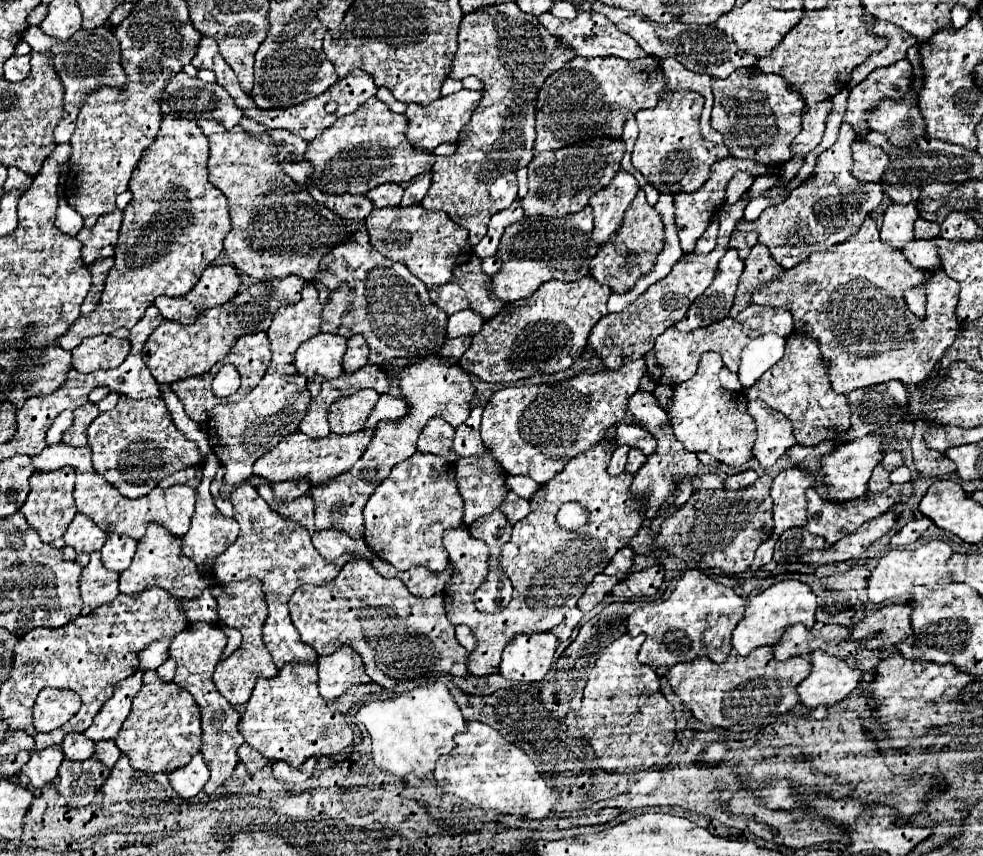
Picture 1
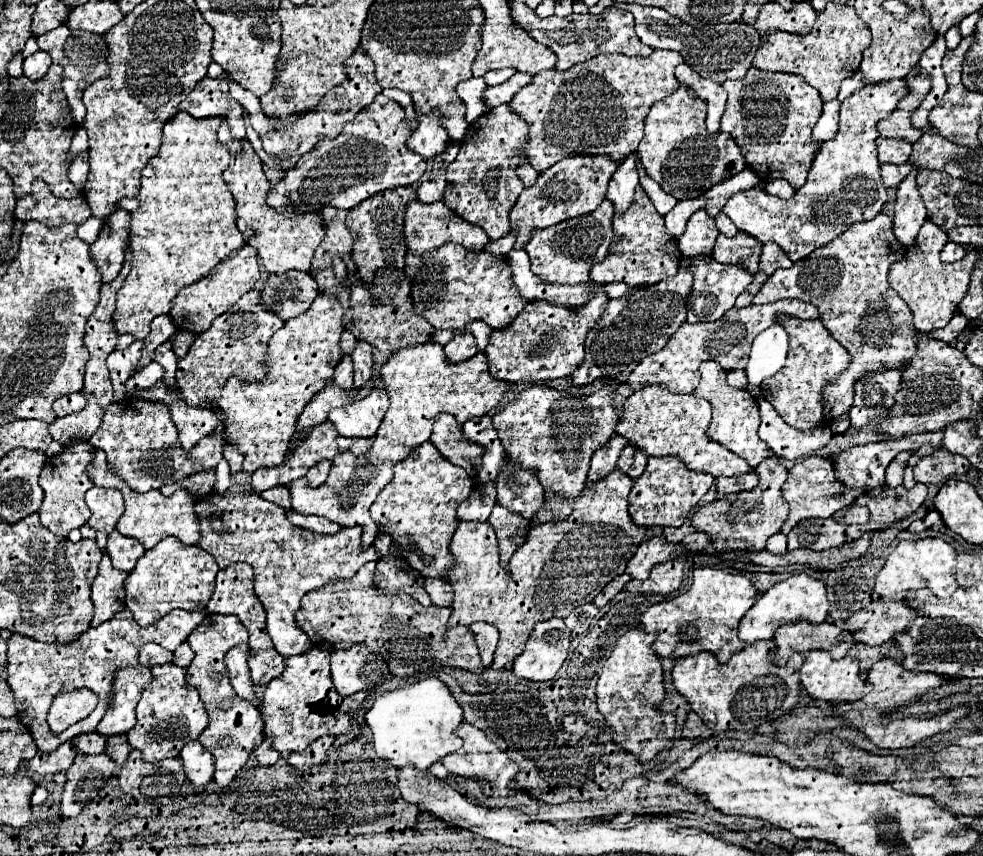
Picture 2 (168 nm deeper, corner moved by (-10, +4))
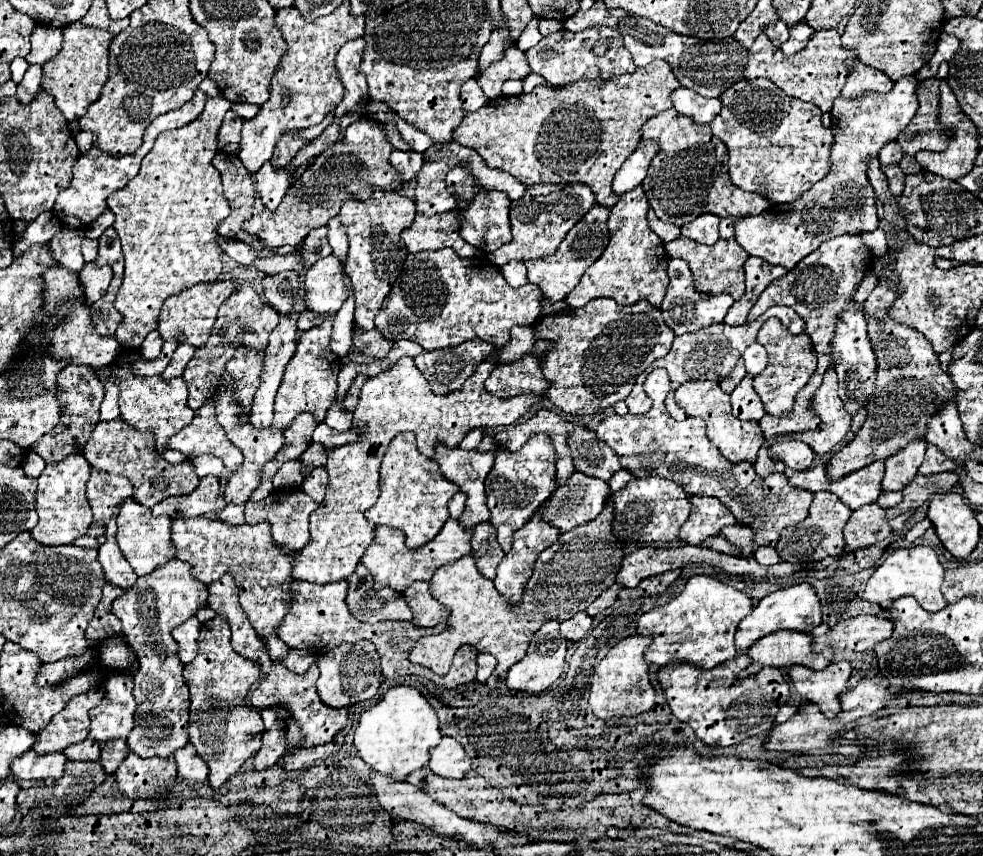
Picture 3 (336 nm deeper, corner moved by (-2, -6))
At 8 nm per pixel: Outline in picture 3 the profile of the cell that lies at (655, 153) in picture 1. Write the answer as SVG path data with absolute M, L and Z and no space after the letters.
M670 108L642 126L642 140L658 142L658 154L654 156L654 162L650 162L642 188L646 190L650 208L660 220L684 226L704 212L718 214L720 218L746 214L754 216L770 206L760 194L744 192L730 182L726 146L722 140L712 136L710 126L696 124Z

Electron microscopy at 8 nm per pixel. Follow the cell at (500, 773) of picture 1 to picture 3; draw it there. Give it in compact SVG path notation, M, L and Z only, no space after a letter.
M442 736L440 744L430 750L430 770L444 778L464 778L466 772L472 768L466 750L450 736Z

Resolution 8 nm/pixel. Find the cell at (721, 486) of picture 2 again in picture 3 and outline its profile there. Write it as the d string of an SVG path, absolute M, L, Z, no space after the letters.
M692 496L690 502L694 504L692 514L688 516L686 524L680 528L680 540L686 544L700 544L708 536L716 536L722 526L736 524L736 518L718 502L718 498L710 496Z

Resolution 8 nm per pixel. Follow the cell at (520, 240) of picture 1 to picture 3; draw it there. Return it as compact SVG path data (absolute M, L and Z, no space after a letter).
M594 206L566 234L566 238L560 242L560 248L552 256L524 262L526 268L528 268L528 282L536 284L546 294L546 298L550 298L552 302L566 298L572 292L572 288L580 282L580 278L586 272L586 268L590 264L594 264L598 260L598 256L602 256L602 252L606 248L606 242L608 242L608 228L606 228L608 214L610 214L610 208L606 208L606 206Z

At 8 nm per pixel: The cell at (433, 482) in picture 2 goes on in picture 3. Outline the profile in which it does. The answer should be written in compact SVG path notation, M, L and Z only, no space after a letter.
M410 432L398 434L388 446L380 468L380 498L366 510L366 520L376 526L388 526L406 534L408 548L422 548L440 532L450 518L448 502L458 492L458 486L448 482L434 460L428 460L416 450L416 438Z

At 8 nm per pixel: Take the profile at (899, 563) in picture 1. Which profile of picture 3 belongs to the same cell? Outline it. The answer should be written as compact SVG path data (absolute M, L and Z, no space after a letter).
M914 546L910 550L894 550L870 576L866 590L864 590L864 600L880 606L888 606L896 598L902 596L914 596L918 604L928 610L928 612L938 612L946 606L946 600L942 598L940 586L944 578L944 566L940 564L936 552L930 546Z

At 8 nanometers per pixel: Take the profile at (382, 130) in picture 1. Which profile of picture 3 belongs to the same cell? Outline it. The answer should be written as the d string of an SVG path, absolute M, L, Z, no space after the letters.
M360 118L346 128L344 138L332 148L324 150L298 178L298 182L290 184L286 198L282 198L278 210L262 210L254 214L248 222L244 222L244 230L262 238L268 246L298 246L312 228L326 226L330 218L340 212L340 206L346 198L366 200L372 198L374 190L396 192L402 188L402 178L394 168L390 168L390 152L392 144L386 138L384 126L370 118Z

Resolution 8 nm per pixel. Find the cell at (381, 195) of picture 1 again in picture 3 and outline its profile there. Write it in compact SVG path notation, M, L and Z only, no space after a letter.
M376 192L366 202L346 198L346 202L342 204L342 212L338 214L338 218L348 234L348 244L350 244L344 268L354 286L354 298L356 298L354 324L362 330L374 328L374 318L384 298L388 296L388 290L392 290L392 284L402 270L408 252L406 246L400 242L400 232L412 224L414 216L416 216L414 202L400 194Z

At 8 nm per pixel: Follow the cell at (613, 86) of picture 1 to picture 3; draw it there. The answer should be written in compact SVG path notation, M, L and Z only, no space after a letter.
M656 60L640 68L640 72L622 74L608 80L598 80L598 78L580 80L574 84L566 84L562 88L552 88L542 84L536 86L530 94L508 96L508 98L500 96L496 100L490 100L486 106L482 106L476 112L464 114L462 124L458 126L458 130L454 130L454 140L460 142L462 146L474 148L490 168L510 172L526 186L540 182L550 182L550 184L584 182L596 194L598 204L612 208L618 202L618 196L610 188L614 174L624 164L624 160L636 150L642 124L648 118L672 106L670 92L678 86L680 82L672 74L672 68L662 60Z

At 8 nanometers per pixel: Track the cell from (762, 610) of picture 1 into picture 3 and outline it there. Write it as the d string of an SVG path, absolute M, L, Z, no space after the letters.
M794 584L794 586L776 590L776 592L768 594L766 598L762 598L758 602L758 606L738 624L734 642L740 652L746 652L758 638L764 638L766 634L772 634L776 630L796 630L796 632L810 634L812 628L816 628L820 622L822 622L820 600L818 600L814 588L810 584Z

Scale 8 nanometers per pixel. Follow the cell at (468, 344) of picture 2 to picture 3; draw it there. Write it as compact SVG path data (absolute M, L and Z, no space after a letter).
M474 338L454 348L424 352L414 360L418 370L430 382L434 394L448 394L458 390L492 350L494 346L490 346L488 342Z

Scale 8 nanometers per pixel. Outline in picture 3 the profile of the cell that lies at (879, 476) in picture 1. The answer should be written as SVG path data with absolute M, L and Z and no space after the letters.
M914 440L894 456L886 458L886 474L882 480L882 490L902 490L914 476L918 466L924 460L926 452L926 442L924 440Z

